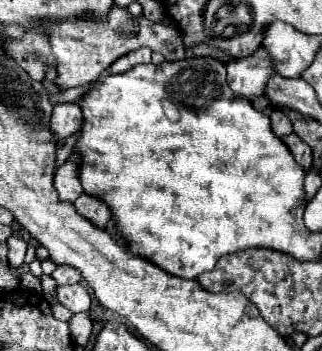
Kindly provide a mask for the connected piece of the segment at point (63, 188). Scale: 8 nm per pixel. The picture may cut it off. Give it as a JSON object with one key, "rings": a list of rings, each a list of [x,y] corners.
{"rings":[[[69,157],[67,163],[57,169],[55,179],[53,179],[53,187],[57,189],[59,201],[73,203],[83,193],[79,177],[77,177],[77,161],[73,161],[73,157]]]}

